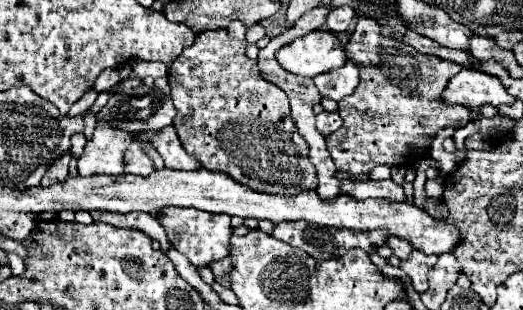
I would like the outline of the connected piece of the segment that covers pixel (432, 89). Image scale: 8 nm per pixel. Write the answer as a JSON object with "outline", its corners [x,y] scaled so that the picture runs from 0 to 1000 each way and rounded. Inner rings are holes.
{"outline":[[[686,55],[660,145],[660,171],[686,210],[690,261],[675,306],[644,332],[656,403],[625,435],[625,481],[648,552],[702,565],[721,532],[786,539],[816,500],[839,416],[855,403],[885,410],[897,397],[893,345],[843,326],[847,281],[881,229],[881,210],[828,177],[805,177],[782,145],[732,119],[725,81],[702,55]]]}

